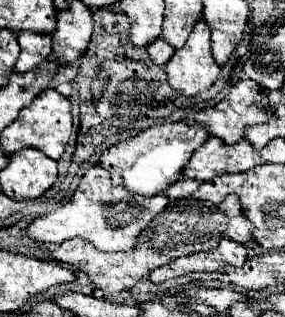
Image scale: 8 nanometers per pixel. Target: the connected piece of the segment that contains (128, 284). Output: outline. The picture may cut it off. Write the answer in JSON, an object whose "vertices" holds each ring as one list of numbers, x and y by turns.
{"vertices":[[229,194,221,204,201,202,201,208,193,206,173,206,163,210,151,226,147,226,137,242,137,248,131,252,101,252,85,240,69,240,63,242,57,250,53,250,53,258,57,262,65,262,75,270,89,274,93,284,107,292,117,294,121,290,133,288,141,278,147,278,151,270,165,266,181,256,189,256,195,252,203,252,209,248,217,248,221,238,229,238,235,242,249,242,253,238,253,224,241,214,239,198]]}

